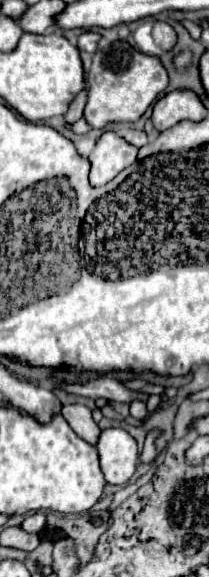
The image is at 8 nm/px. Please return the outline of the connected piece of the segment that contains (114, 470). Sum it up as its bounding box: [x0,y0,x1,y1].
[98,428,138,484]

